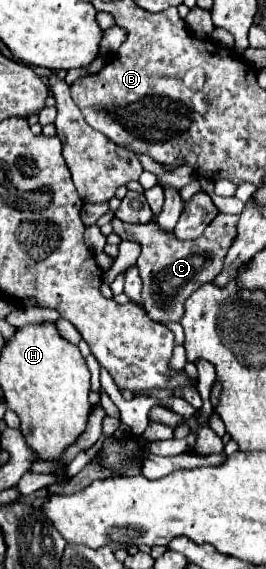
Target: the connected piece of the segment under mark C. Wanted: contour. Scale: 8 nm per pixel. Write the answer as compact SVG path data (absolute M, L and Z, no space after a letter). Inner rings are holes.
M218 214L202 232L202 236L194 240L178 240L174 234L166 234L158 230L156 222L148 224L128 224L118 218L112 218L114 232L122 240L136 240L142 244L142 254L138 258L140 278L142 278L142 302L148 316L154 322L180 322L184 314L184 302L188 296L198 290L202 284L212 282L218 270L222 268L222 258L230 248L230 242L236 234L238 216L232 214Z

